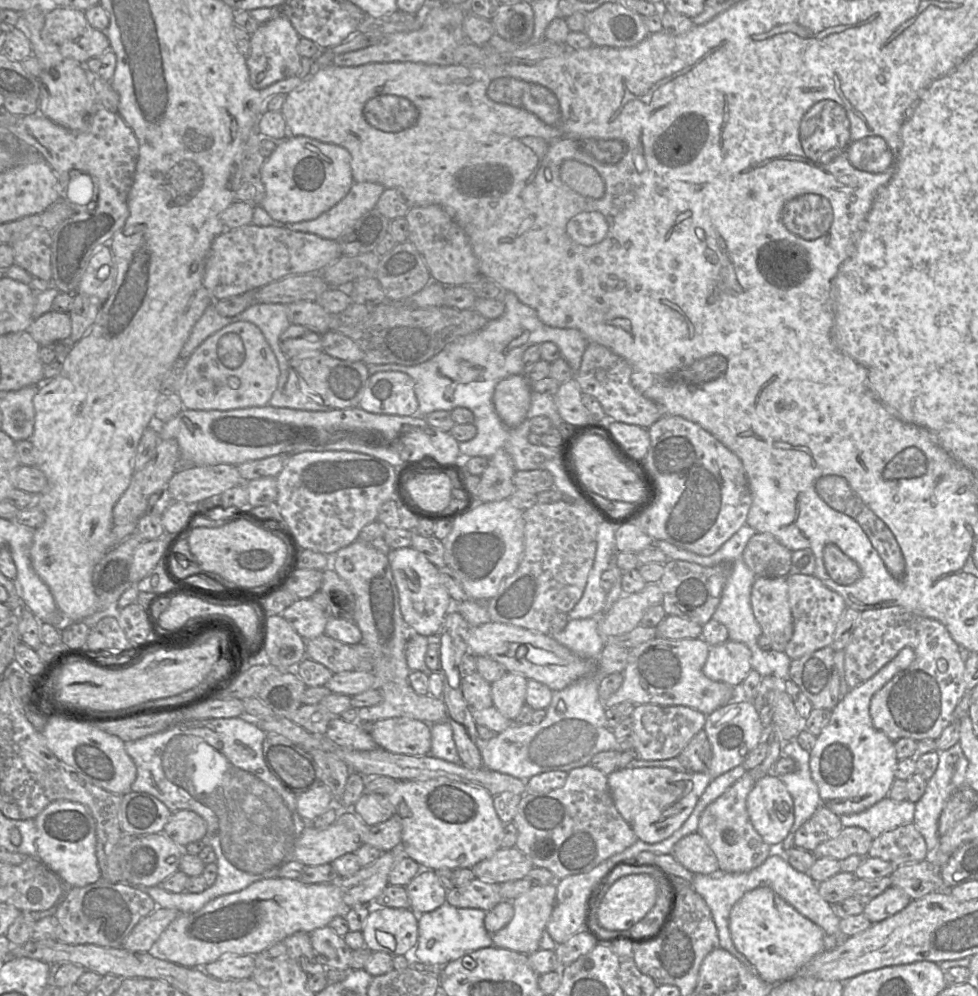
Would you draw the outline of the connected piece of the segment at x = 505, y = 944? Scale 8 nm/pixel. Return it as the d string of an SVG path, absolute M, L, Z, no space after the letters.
M533 885L527 892L511 901L513 918L503 928L491 934L493 946L529 955L540 949L540 939L552 914L556 900L556 885Z

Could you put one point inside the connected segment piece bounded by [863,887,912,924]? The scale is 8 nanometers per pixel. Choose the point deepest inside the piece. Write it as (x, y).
(893, 900)

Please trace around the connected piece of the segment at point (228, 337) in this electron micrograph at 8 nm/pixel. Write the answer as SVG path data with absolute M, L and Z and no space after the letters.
M251 322L231 323L204 340L189 356L177 391L184 409L232 410L268 405L280 375L277 358Z

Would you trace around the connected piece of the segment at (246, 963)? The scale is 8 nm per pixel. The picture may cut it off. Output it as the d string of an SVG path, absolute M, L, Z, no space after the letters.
M253 955L225 956L204 965L203 971L220 980L241 980L251 978L254 967Z

